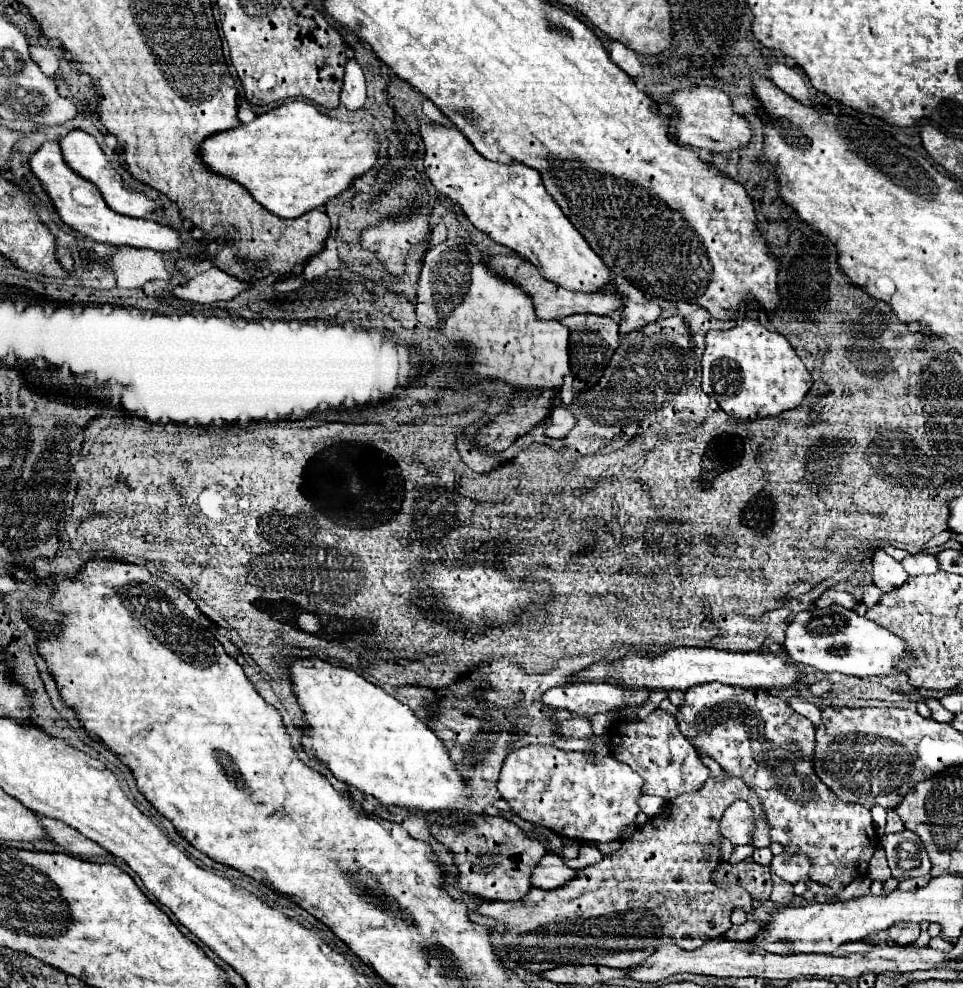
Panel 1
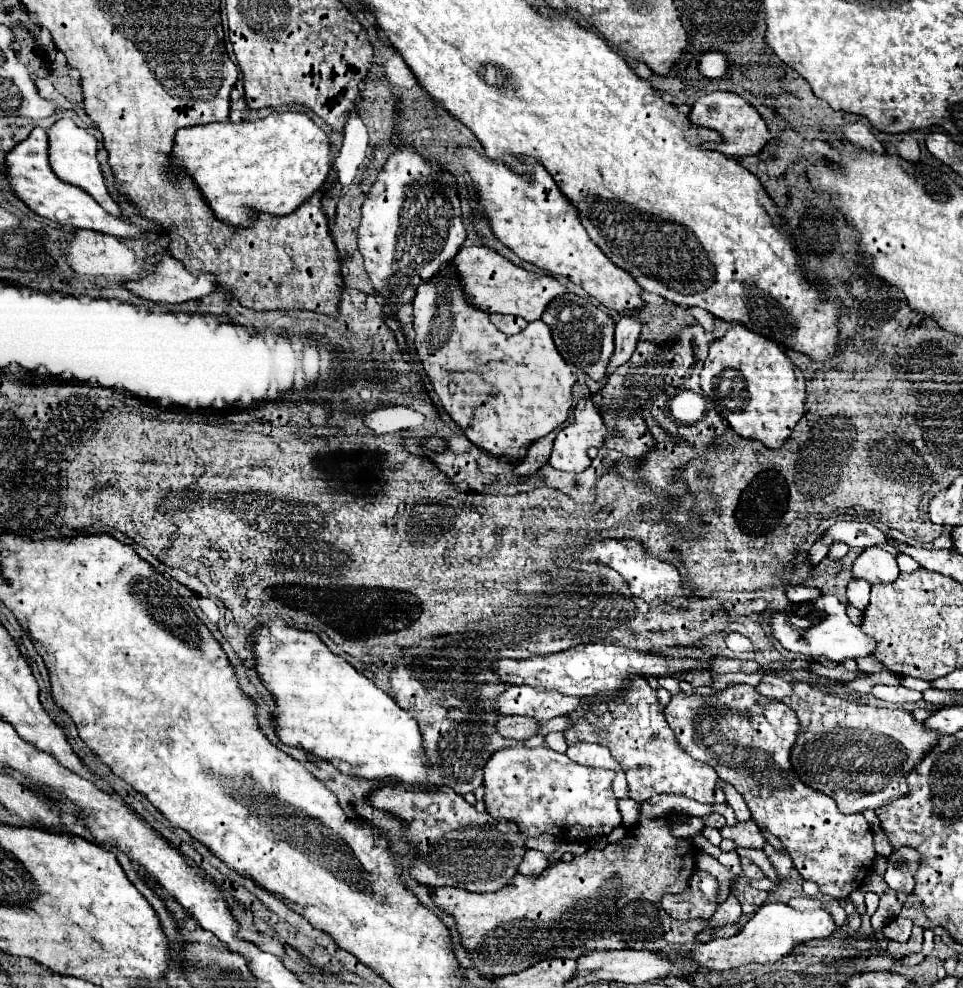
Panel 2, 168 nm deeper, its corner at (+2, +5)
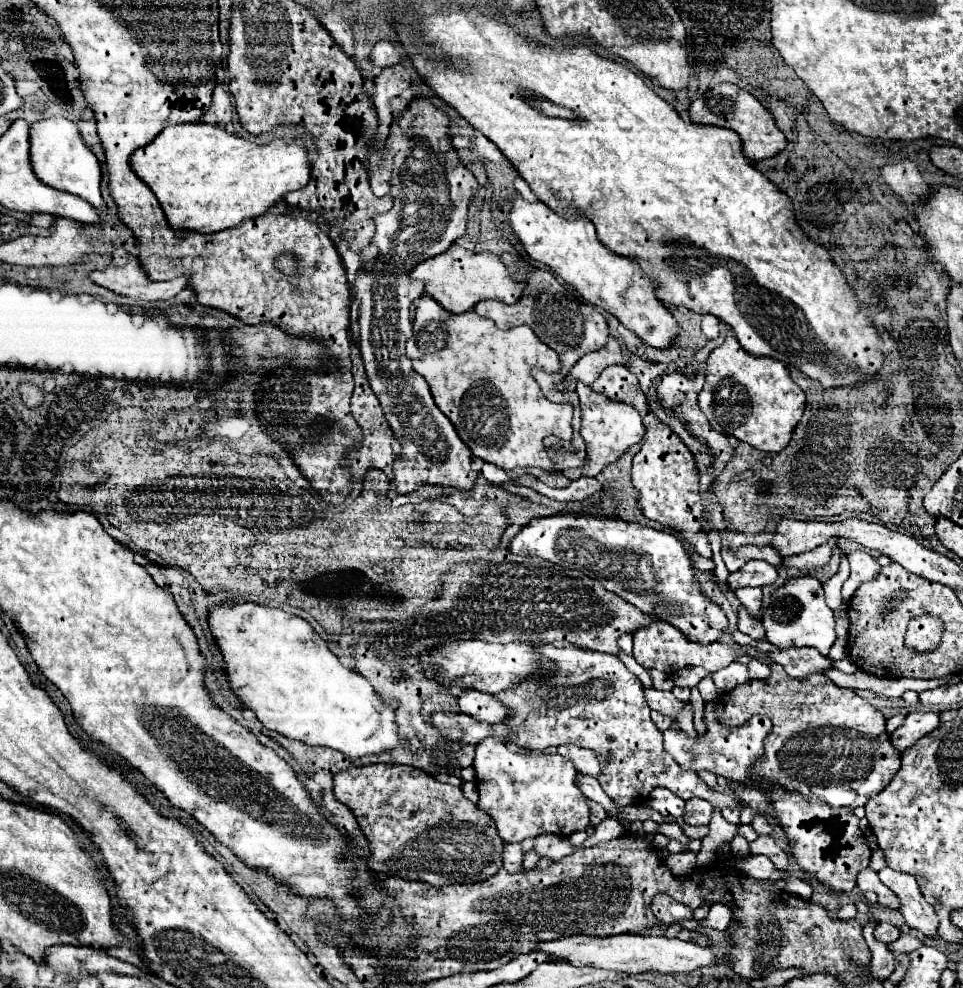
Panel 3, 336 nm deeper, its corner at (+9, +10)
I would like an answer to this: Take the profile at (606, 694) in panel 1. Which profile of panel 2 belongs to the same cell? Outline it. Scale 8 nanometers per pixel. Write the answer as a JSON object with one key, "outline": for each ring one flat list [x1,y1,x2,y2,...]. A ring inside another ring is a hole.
{"outline":[[509,686,495,698,495,710,503,716,519,714,535,720,549,720,565,716,581,704,579,698,571,698,559,692,537,692,531,686]]}

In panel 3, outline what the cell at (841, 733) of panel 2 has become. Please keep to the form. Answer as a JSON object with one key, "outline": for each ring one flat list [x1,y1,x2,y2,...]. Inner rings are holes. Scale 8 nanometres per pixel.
{"outline":[[774,663,772,677,768,677,768,681,752,679,748,685,740,685,734,691,724,693,720,703,720,721,726,725,742,725,754,713,762,713,772,719,774,729,764,741,764,757,760,759,760,765,756,765,756,773,760,773,768,785,782,785,784,789,800,791,812,799,826,801,834,809,856,809,876,797,900,769,900,753,892,745,890,733,886,731,886,717,850,689,834,685,826,675,814,673,806,679,794,679,788,677,782,665]]}

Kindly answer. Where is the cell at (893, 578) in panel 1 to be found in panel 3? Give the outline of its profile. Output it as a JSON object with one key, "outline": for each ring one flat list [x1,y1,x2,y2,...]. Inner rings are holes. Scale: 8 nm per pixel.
{"outline":[[866,549,848,553,848,561,850,561,850,577,846,579,846,583,842,587,844,599,850,599,862,583,876,579,876,575,880,573,880,565,878,565,876,557,872,557]]}

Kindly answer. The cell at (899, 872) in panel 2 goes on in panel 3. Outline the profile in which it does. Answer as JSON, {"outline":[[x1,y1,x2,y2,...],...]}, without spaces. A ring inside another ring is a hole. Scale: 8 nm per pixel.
{"outline":[[884,867,882,871,878,871,878,875,880,875,880,881,898,895,900,899,898,911,904,915,906,923,924,935,936,937,938,935,936,917,932,917,932,907,924,901,916,879,906,873,898,873,890,867]]}

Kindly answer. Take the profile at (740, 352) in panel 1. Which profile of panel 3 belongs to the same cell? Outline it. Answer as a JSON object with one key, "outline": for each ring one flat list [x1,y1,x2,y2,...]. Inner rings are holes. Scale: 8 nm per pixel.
{"outline":[[728,331,724,343,706,361,706,383,698,395,698,405,720,433,732,433,760,451,780,451,788,445,804,413,804,391,792,381,784,363,746,353,734,333]]}

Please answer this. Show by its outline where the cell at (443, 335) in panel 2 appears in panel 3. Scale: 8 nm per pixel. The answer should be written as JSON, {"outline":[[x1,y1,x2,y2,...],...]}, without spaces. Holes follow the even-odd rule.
{"outline":[[426,293,418,299,414,311,414,335,406,341,406,355,412,361,412,369,420,373,430,385,432,397,440,411,452,421,460,439,470,451,486,463,494,463,500,469,514,467,542,467,554,469,544,447,544,437,560,435,562,439,572,437,572,411,570,403,552,403,544,397,540,385,532,377,532,369,544,369,546,373,558,373,562,363,558,355,544,345,528,325,520,325,508,331,498,329,492,321,478,317,474,311,462,315,446,311,436,299]]}

